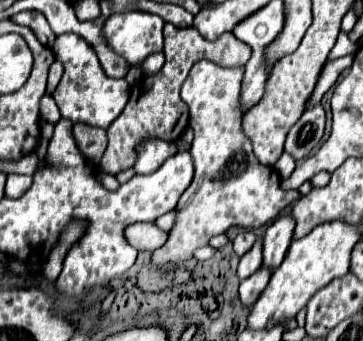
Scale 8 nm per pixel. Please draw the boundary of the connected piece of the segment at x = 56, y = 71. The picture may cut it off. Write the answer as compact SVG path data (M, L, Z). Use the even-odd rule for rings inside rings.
M54 60L54 64L52 64L50 70L48 70L48 86L46 86L46 94L50 94L50 96L54 94L58 82L60 82L60 78L62 78L62 72L64 72L62 62L60 62L60 60Z

